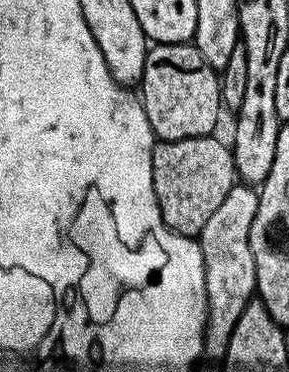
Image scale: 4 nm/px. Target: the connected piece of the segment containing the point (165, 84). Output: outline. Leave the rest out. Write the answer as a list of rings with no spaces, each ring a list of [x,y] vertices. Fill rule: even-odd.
[[[158,43],[149,46],[146,69],[138,84],[138,98],[146,109],[146,121],[150,121],[150,129],[157,140],[166,143],[212,135],[220,123],[220,76],[192,43]]]

